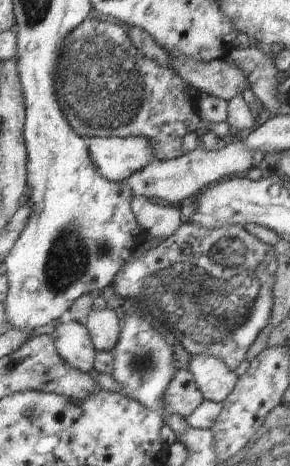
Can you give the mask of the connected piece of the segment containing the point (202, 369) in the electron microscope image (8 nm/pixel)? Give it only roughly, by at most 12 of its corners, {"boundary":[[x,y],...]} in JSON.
{"boundary":[[211,355],[189,370],[204,400],[223,403],[236,373]]}

